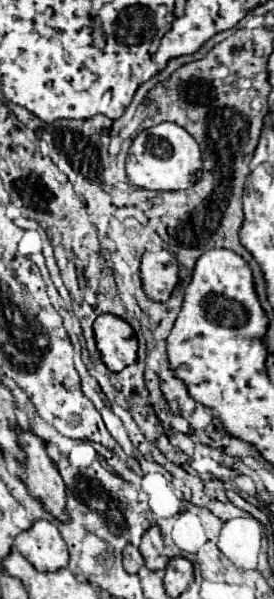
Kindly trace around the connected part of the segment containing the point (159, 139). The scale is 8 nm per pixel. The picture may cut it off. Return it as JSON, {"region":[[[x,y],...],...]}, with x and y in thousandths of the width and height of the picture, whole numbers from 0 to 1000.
{"region":[[[588,204],[573,210],[515,217],[493,227],[464,260],[464,297],[478,301],[485,311],[536,317],[573,317],[573,321],[682,317],[719,301],[734,277],[741,277],[734,250],[712,230],[631,204]]]}

